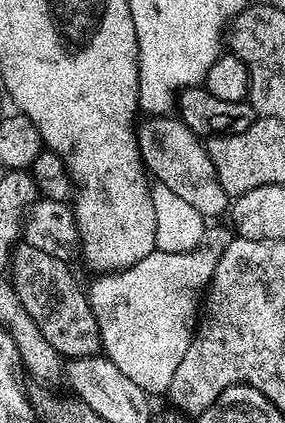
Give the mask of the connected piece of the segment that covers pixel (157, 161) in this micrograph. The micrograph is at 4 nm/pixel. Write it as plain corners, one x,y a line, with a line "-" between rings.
149,115
136,126
137,146
145,171
156,184
168,187
180,195
185,202
191,203
202,217
212,219
228,210
231,198
223,191
219,175
211,163
209,153
205,150
205,141
188,129
176,116

